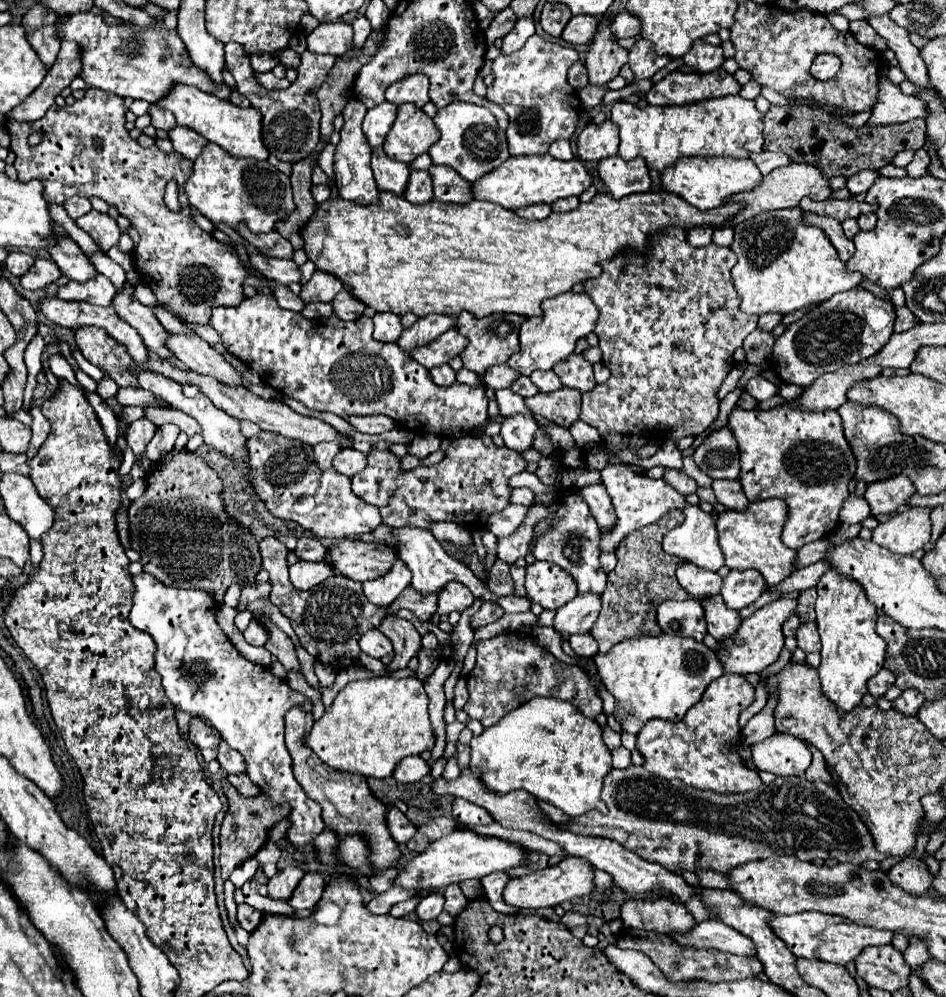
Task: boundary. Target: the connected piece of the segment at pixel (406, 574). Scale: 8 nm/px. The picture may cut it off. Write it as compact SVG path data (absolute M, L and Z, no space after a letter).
M394 561L394 565L390 567L390 573L386 577L378 577L372 581L364 583L364 595L368 597L370 603L374 605L390 605L404 587L410 585L410 569L404 561Z

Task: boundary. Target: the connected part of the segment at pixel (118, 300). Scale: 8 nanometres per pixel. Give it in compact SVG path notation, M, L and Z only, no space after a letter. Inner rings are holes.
M126 281L122 291L116 293L114 301L112 301L112 307L116 309L116 313L126 321L130 323L142 337L144 345L156 353L158 357L162 359L170 359L172 353L168 351L168 347L164 345L166 343L166 337L168 337L168 331L160 325L160 321L156 319L154 311L150 307L144 307L136 297L134 297L134 287Z

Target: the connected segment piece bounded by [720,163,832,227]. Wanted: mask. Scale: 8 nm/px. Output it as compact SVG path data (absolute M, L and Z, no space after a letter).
M790 163L790 165L774 169L774 173L764 175L762 177L762 185L756 185L754 189L746 191L746 193L738 193L738 195L730 197L730 201L742 201L742 203L746 203L746 207L738 215L734 215L730 221L726 221L726 225L720 225L720 227L734 227L740 221L750 219L750 217L754 217L756 213L762 213L762 211L798 207L802 197L810 197L812 201L824 201L824 199L828 199L830 193L832 193L832 189L828 187L828 179L824 179L822 173L818 169L814 169L814 165Z

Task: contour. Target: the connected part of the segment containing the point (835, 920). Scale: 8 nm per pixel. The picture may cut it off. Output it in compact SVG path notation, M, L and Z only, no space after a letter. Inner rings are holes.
M814 911L796 913L796 915L772 915L768 925L796 957L818 959L826 963L838 963L838 965L846 965L848 961L854 961L856 955L866 945L886 945L892 941L892 933L888 931L878 931L874 927L860 927L844 917L824 915Z

